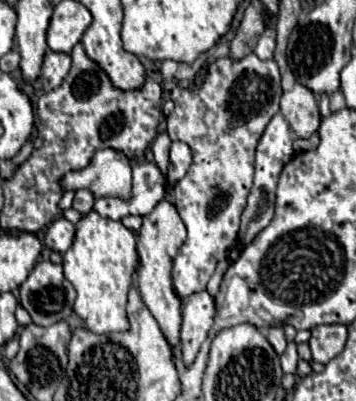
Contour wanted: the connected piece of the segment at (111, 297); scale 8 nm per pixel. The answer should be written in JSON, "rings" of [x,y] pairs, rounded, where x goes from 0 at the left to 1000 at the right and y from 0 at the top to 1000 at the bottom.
{"rings":[[[244,529],[211,559],[211,594],[199,618],[177,633],[183,693],[211,713],[216,743],[205,773],[233,793],[239,813],[267,833],[346,828],[362,818],[351,758],[357,728],[374,708],[374,678],[385,668],[379,584],[340,554]]]}

